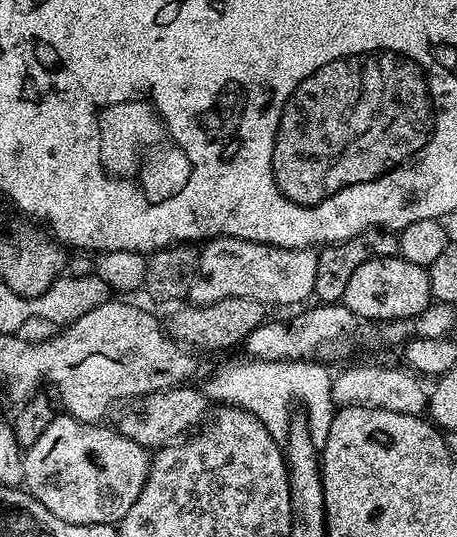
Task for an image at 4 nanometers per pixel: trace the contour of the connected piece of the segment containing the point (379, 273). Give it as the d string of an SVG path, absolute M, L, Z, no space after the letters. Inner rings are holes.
M373 257L352 274L348 288L344 290L341 304L348 307L354 316L366 321L410 321L419 317L432 303L430 295L430 275L425 265L417 265L397 257ZM366 320L366 321L365 321Z

